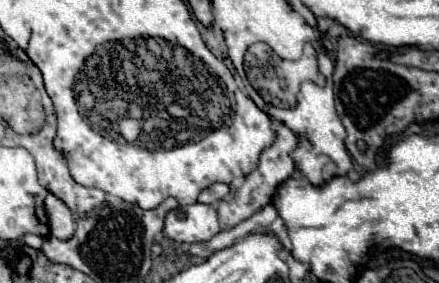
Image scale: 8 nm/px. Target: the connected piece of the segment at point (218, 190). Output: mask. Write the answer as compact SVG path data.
M215 183L215 185L207 187L207 189L199 195L199 203L211 205L211 203L223 199L225 195L229 195L229 185L225 185L225 183Z

